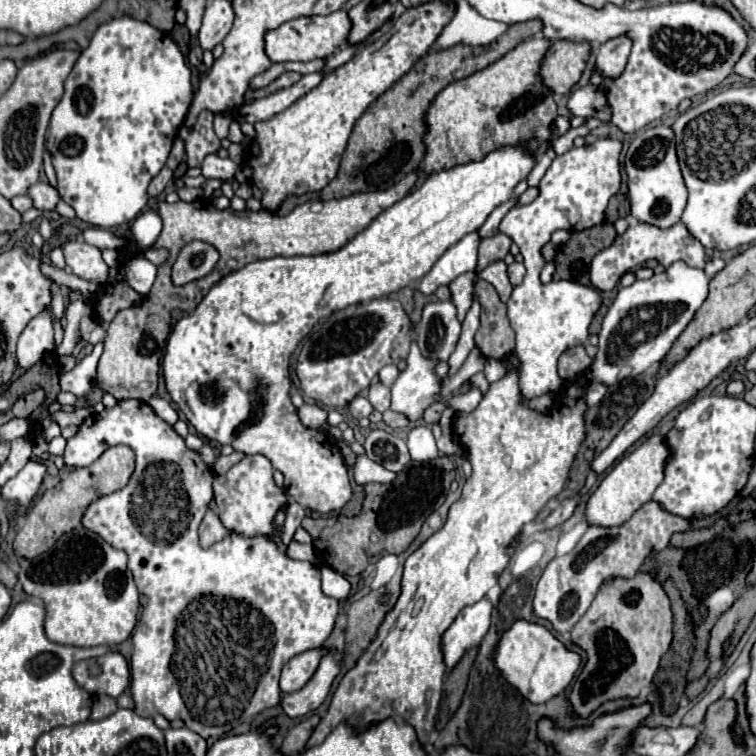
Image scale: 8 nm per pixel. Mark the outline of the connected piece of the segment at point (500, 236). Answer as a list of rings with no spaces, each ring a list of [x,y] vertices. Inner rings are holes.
[[[496,233],[492,237],[486,237],[480,241],[478,249],[478,267],[486,267],[498,259],[504,259],[506,253],[510,251],[512,239],[504,233]]]

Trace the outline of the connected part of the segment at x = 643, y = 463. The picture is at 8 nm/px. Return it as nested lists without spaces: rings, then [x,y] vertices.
[[[658,433],[642,441],[640,447],[636,447],[632,453],[620,459],[620,463],[614,465],[614,469],[600,481],[598,489],[590,497],[586,505],[586,519],[590,525],[602,525],[612,527],[620,525],[622,521],[630,519],[646,501],[652,499],[656,487],[664,479],[664,469],[670,459],[670,445],[666,441],[666,433]]]

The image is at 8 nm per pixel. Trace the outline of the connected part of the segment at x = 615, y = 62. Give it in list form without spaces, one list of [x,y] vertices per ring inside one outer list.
[[[620,35],[602,43],[596,53],[596,67],[604,77],[618,77],[626,67],[630,49],[632,49],[632,39],[628,35]]]

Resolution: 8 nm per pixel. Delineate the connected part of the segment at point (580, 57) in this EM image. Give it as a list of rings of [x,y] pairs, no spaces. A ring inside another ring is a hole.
[[[556,41],[546,51],[540,65],[540,79],[554,95],[568,95],[568,91],[578,83],[586,61],[590,45]]]

